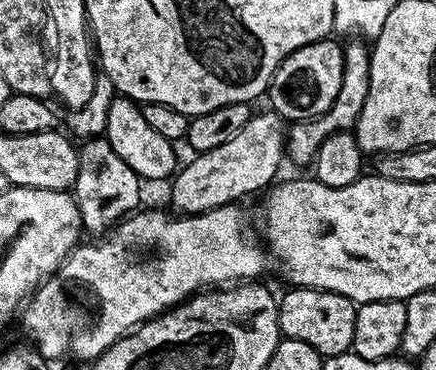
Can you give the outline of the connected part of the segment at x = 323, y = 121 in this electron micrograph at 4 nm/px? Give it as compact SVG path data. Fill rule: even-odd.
M349 41L349 44L347 42L344 44L343 50L345 53L343 85L339 85L339 97L335 97L331 109L327 109L327 113L317 116L316 119L297 121L288 128L285 149L288 158L293 158L297 163L312 164L314 157L317 156L319 145L323 145L328 135L333 135L337 131L347 131L357 126L357 118L363 109L363 101L367 101L371 47L365 41Z

